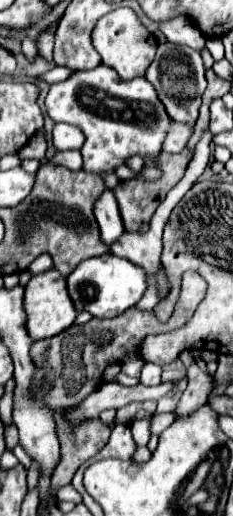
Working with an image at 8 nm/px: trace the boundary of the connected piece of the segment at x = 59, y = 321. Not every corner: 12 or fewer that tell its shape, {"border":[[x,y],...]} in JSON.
{"border":[[48,269],[24,293],[30,337],[50,339],[76,321],[66,277]]}

